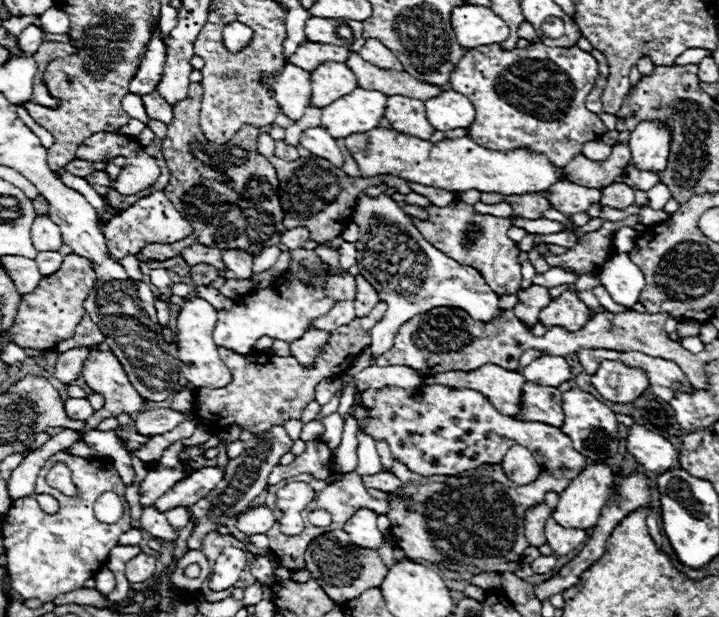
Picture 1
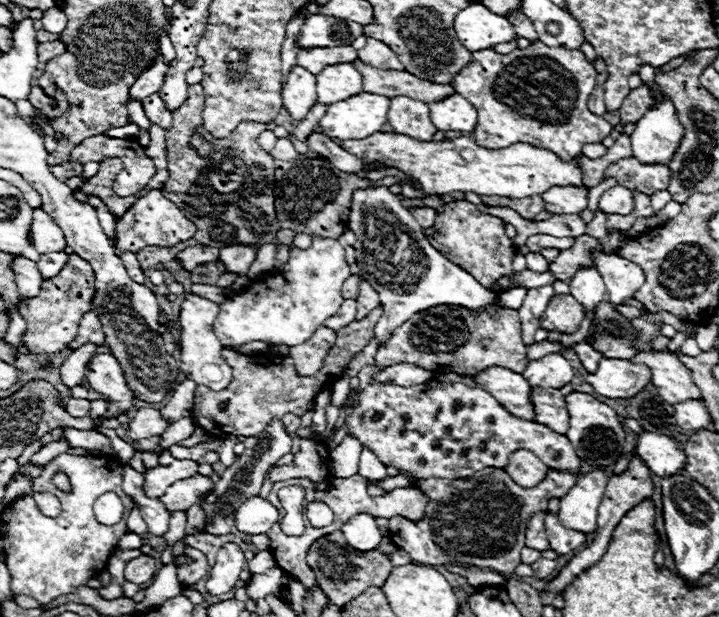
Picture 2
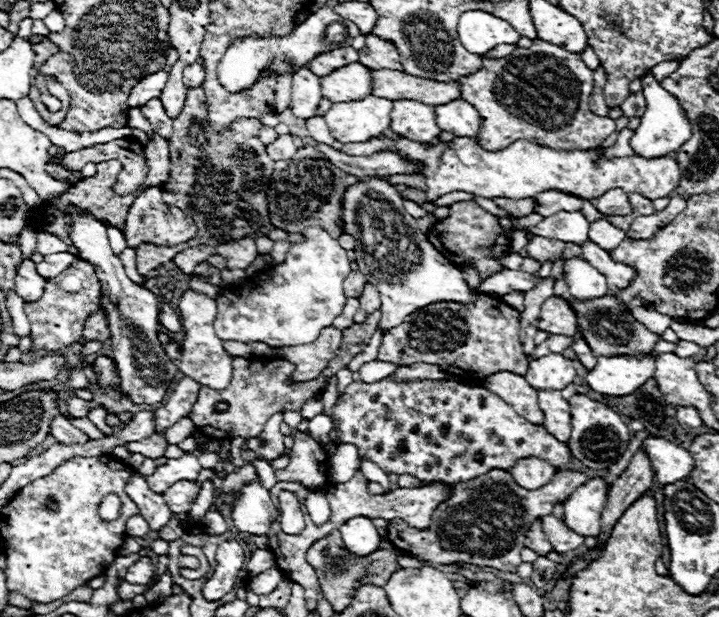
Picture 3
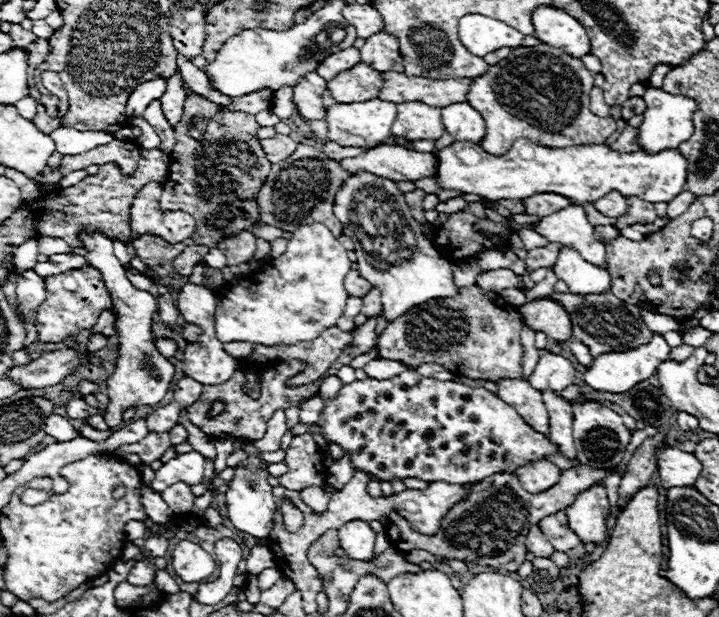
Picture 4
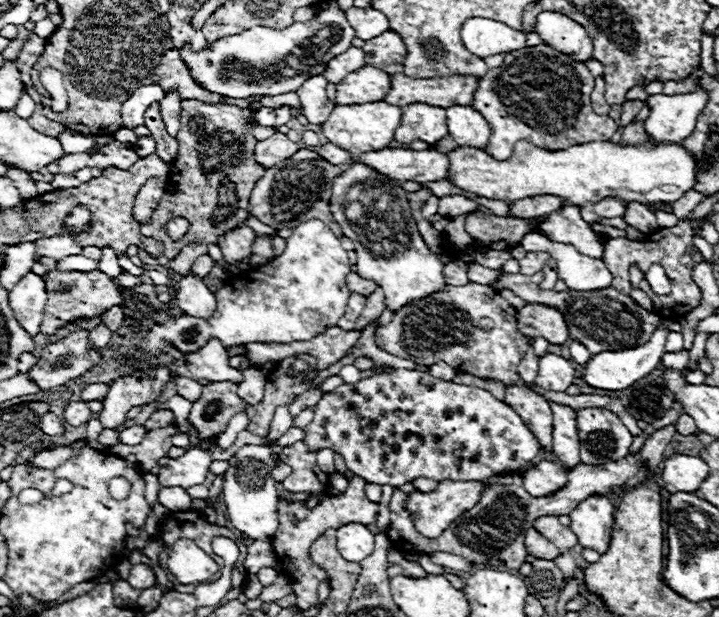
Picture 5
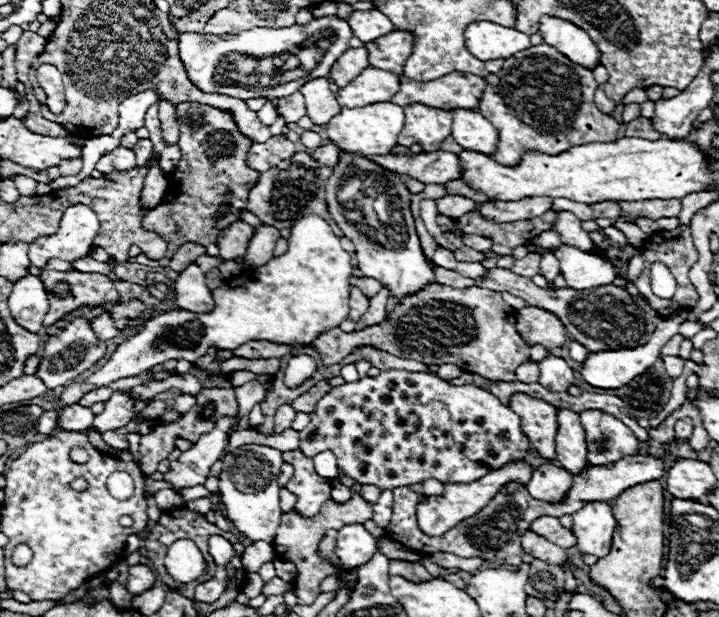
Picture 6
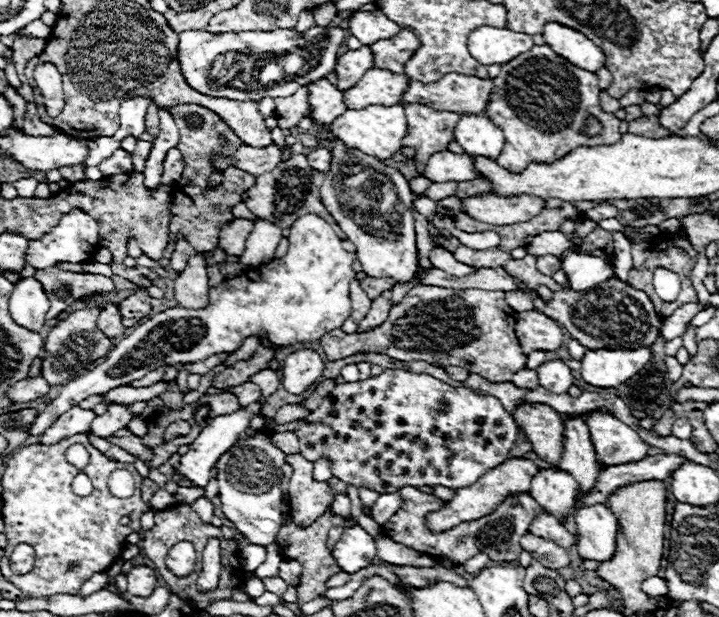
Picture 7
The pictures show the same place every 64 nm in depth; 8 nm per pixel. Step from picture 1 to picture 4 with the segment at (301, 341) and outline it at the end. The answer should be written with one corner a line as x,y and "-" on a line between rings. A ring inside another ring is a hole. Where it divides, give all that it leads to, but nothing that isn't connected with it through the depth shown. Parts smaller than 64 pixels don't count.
332,326
326,328
316,340
294,344
294,346
264,346
256,344
252,356
248,358
248,364
252,366
264,366
274,360
300,360
306,364
306,368
294,376
294,384
310,384
316,382
330,364
340,356
340,352
350,344
352,334
342,332
340,328

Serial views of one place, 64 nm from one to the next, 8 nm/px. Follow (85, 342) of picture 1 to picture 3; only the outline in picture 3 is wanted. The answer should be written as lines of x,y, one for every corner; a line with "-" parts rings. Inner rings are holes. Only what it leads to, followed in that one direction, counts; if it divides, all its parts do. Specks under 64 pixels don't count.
94,312
86,318
84,322
84,330
82,330
82,336
80,336
80,344
84,342
90,342
90,340
98,340
98,342
106,342
110,338
110,332
108,332
108,326
106,326
106,318
102,312

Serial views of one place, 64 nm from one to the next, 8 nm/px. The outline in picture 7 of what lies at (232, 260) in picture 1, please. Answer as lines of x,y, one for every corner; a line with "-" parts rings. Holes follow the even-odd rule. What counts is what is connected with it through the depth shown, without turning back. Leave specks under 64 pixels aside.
236,218
232,220
232,224
224,224
218,236
218,246
224,250
226,256
242,256
244,244
252,228
254,228
254,222
244,220
244,218

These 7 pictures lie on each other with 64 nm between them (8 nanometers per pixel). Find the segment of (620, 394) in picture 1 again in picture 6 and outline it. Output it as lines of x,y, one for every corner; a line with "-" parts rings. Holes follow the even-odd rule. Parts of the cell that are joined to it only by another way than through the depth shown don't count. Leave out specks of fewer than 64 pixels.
676,312
676,316
668,316
666,320
662,320
656,326
656,334
652,334
652,340
640,348
630,348
630,350
602,350
602,352
590,352
588,358
582,364
582,378
592,384
594,388
622,388
624,384
628,384
632,378
644,374
648,368
652,368
660,356
662,346
674,336
678,334
678,326
686,320
688,312

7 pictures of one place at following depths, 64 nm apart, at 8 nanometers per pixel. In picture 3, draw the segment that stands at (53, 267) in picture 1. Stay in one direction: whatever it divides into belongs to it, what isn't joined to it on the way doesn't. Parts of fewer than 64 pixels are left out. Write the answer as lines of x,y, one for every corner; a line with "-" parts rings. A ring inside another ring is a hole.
70,252
50,254
50,256
46,256
42,262
38,262
36,268
38,268
38,272
40,272
44,278
54,278
54,276
58,276
60,272
64,272
64,270
72,264
74,258
76,258
76,256
72,256

